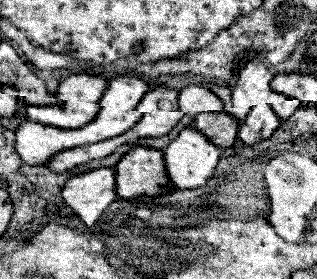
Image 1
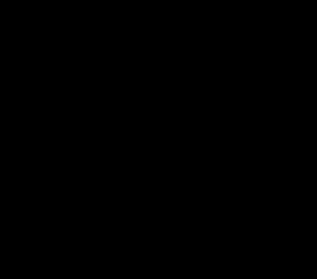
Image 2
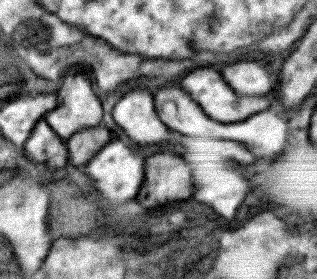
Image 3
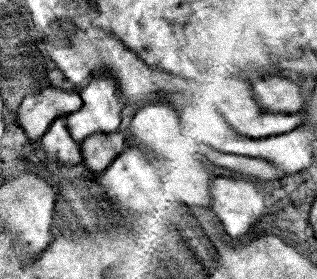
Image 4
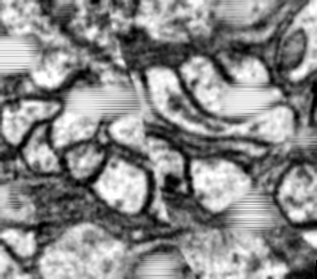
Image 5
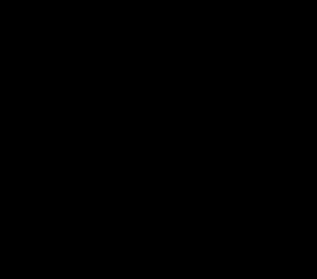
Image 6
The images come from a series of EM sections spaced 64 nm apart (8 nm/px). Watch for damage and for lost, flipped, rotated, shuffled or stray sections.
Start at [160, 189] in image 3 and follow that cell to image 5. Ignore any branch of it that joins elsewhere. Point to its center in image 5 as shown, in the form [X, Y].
[164, 167]

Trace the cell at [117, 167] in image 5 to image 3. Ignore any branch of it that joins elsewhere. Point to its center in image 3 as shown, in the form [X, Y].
[116, 171]

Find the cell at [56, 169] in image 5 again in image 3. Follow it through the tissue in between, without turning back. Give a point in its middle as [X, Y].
[45, 148]

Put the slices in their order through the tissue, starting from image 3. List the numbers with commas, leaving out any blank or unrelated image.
3, 1, 4, 5

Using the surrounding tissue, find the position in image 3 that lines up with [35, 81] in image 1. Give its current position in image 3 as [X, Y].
[293, 59]

